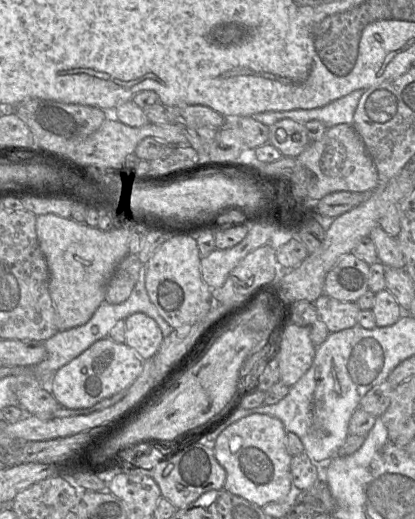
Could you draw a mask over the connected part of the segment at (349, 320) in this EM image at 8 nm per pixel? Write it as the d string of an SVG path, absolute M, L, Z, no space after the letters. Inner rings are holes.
M322 294L315 300L314 306L330 333L358 324L360 309L356 302L342 302Z

